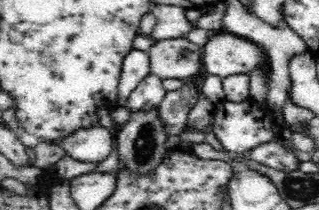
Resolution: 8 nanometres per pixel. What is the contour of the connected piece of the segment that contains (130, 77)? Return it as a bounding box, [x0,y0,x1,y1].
[119,49,152,105]

